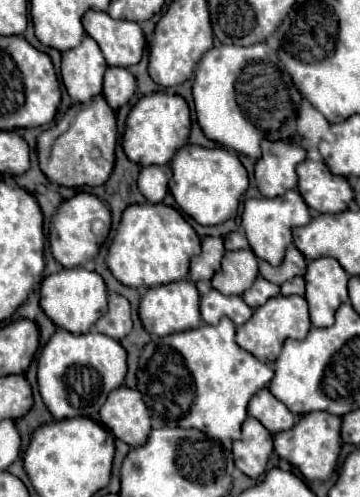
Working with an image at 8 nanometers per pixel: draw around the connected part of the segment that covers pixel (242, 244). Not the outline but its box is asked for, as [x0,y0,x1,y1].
[224,230,248,250]

